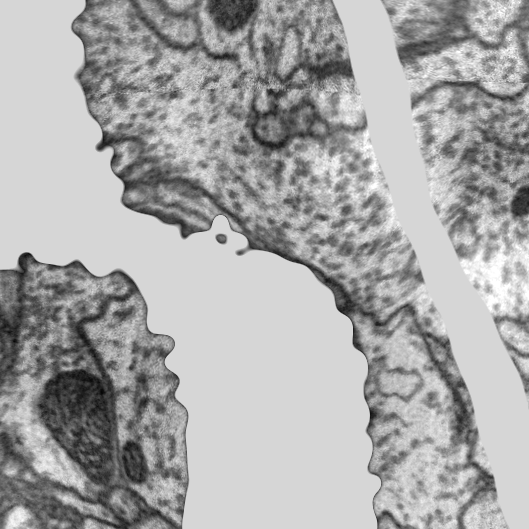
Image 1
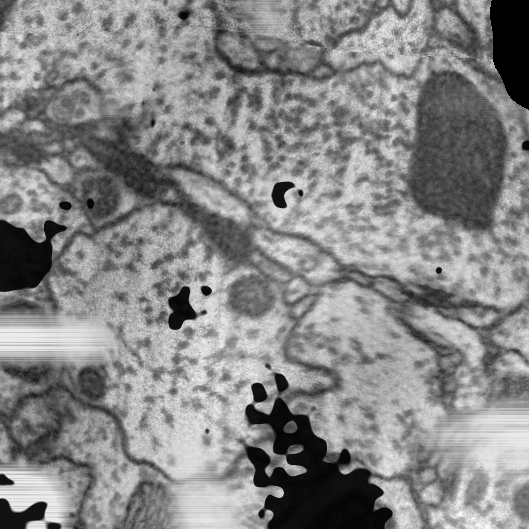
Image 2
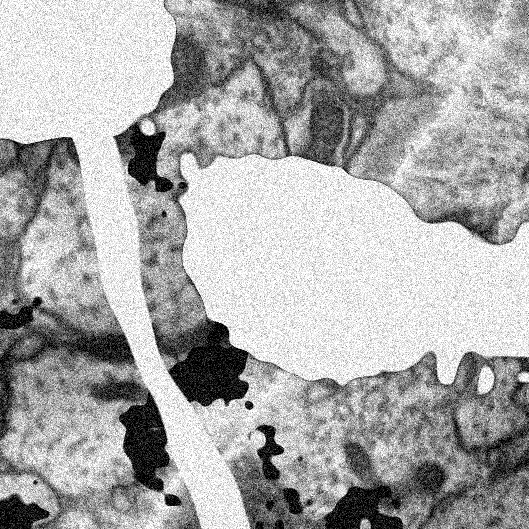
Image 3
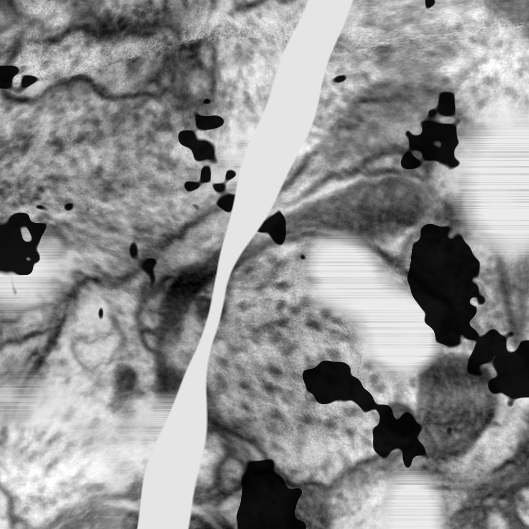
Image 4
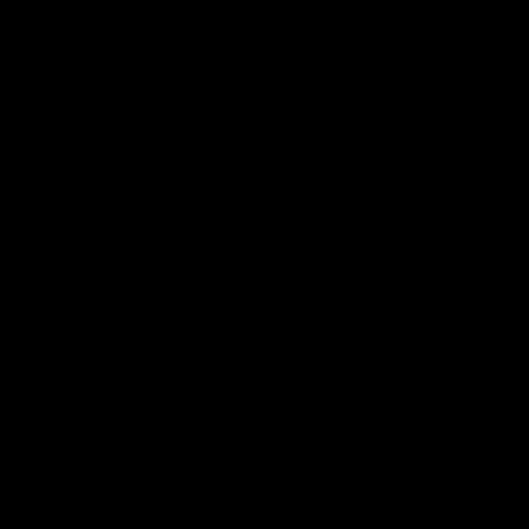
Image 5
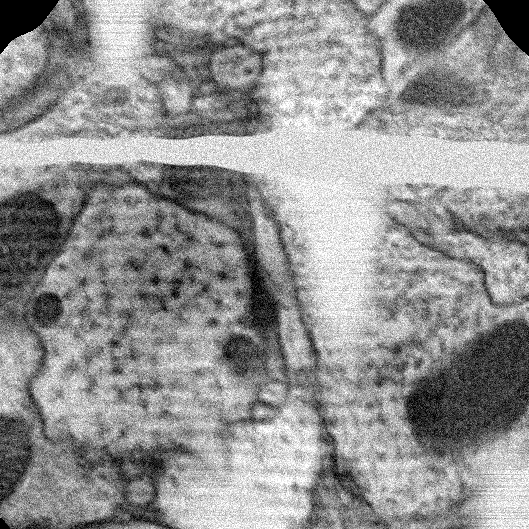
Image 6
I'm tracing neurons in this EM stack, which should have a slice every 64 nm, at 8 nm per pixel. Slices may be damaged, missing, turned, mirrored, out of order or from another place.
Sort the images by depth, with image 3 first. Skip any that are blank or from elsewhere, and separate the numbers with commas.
3, 4, 1, 6, 2

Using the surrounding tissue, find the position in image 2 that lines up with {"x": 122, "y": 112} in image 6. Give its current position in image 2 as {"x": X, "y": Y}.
{"x": 28, "y": 212}

